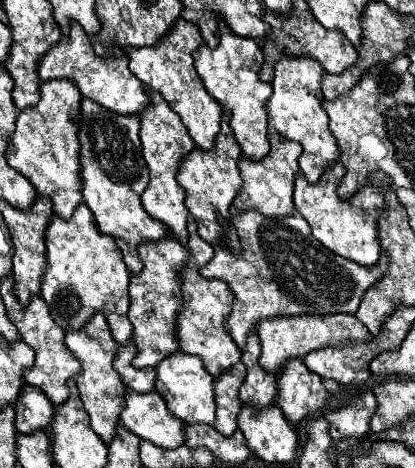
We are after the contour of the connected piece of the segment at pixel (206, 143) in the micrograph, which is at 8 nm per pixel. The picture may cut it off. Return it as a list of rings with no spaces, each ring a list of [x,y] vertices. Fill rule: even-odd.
[[[181,19],[173,29],[165,35],[165,41],[161,45],[155,45],[153,49],[133,49],[129,53],[129,69],[135,73],[135,77],[145,83],[149,89],[155,89],[161,93],[161,97],[171,105],[171,109],[181,117],[181,121],[187,125],[189,135],[193,137],[195,145],[201,149],[211,149],[215,143],[215,137],[219,135],[219,123],[221,123],[221,107],[209,97],[205,91],[195,65],[193,65],[193,53],[203,45],[203,37],[197,25]]]

